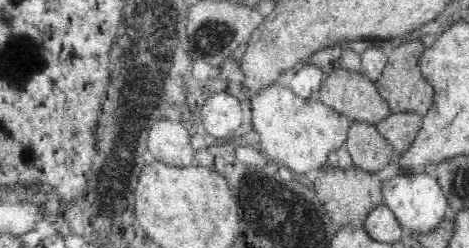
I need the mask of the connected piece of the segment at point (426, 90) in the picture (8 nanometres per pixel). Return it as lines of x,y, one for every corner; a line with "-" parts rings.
411,38
407,42
399,42
397,46
390,48
383,74
376,80
376,83
383,97
387,99
391,111
413,110
424,114
431,104
434,95
433,83
423,75
420,67
420,56
423,49
423,41
417,38

